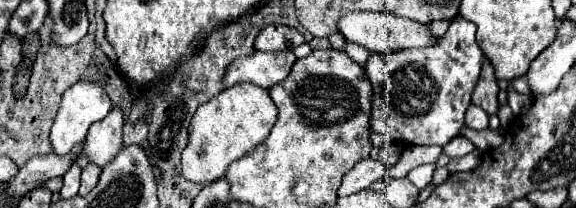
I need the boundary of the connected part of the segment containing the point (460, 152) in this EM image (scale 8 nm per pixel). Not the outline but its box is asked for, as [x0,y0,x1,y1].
[444,137,474,157]

